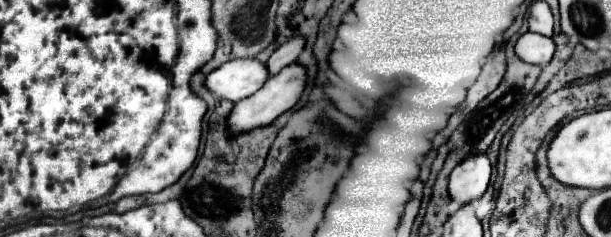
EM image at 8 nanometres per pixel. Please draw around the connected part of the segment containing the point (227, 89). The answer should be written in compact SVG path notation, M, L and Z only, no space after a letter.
M236 59L214 69L204 85L208 91L226 101L240 101L256 93L268 79L268 69L256 59Z

